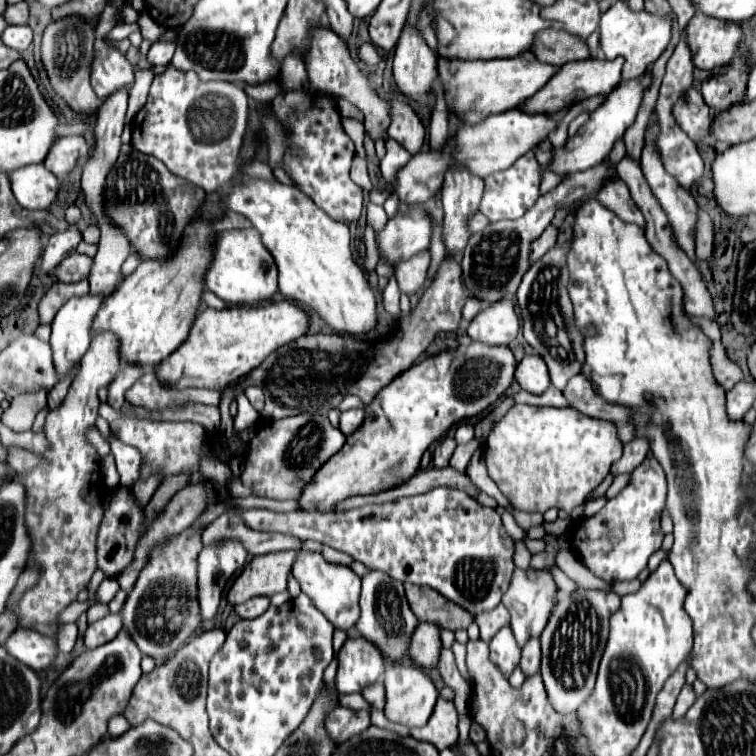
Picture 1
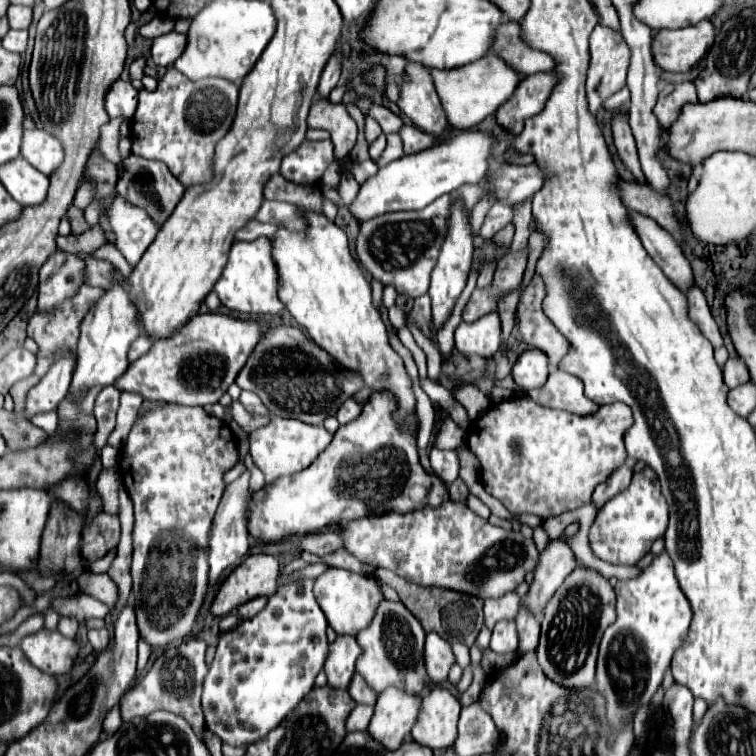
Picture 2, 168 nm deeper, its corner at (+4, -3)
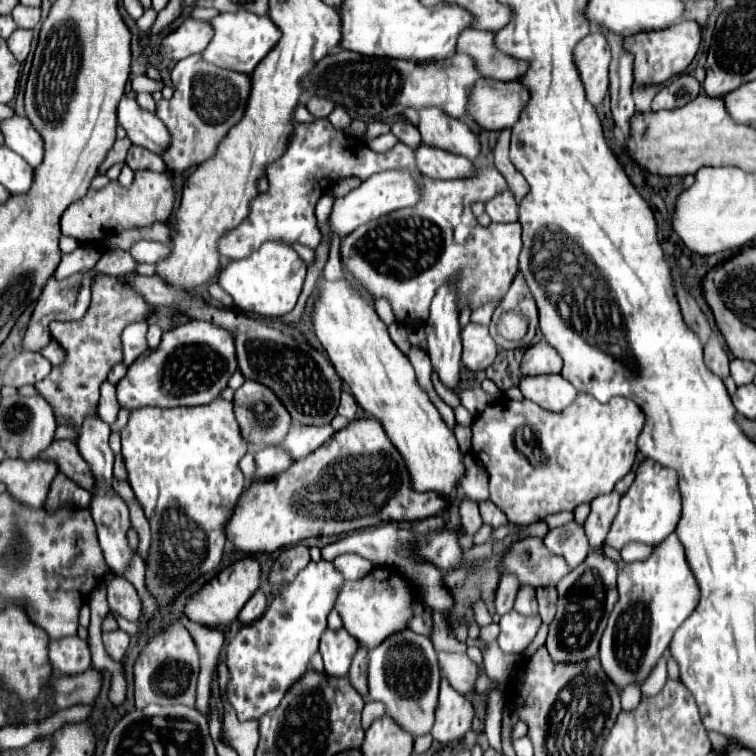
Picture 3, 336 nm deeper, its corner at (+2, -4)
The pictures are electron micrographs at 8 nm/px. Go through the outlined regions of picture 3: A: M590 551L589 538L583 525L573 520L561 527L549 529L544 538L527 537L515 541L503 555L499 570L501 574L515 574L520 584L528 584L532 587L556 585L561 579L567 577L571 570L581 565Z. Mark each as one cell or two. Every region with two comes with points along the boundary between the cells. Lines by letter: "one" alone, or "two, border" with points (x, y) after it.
A: two, border (543, 538), (543, 544), (553, 553), (558, 554), (571, 569)

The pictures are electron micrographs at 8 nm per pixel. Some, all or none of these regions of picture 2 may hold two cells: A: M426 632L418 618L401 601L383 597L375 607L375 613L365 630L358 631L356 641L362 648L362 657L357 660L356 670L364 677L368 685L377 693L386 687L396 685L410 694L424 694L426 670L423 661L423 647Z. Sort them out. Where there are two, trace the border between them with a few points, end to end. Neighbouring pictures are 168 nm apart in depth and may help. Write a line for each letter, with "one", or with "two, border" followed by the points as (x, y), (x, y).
A: one

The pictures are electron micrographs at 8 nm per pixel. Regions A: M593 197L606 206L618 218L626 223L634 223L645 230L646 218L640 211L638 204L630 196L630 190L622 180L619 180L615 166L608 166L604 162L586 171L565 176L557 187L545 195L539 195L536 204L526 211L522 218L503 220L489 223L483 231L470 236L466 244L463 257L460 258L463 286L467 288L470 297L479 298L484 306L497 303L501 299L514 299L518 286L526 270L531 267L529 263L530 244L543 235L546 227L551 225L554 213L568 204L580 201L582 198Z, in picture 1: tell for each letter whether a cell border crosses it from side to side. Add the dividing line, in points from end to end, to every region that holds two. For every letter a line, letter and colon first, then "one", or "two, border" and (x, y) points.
A: two, border (618, 180), (604, 183), (591, 196)

